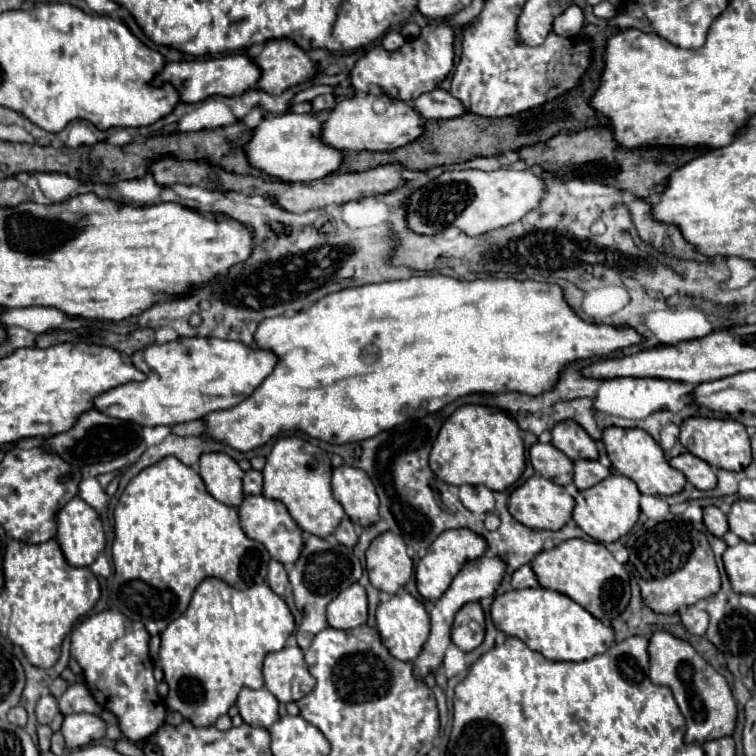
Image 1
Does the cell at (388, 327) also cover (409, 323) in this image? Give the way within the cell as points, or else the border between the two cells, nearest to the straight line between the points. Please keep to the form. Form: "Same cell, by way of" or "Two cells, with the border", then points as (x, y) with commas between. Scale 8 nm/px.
Same cell, by way of (400, 324)

